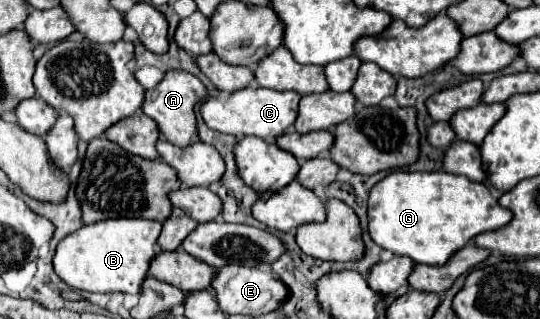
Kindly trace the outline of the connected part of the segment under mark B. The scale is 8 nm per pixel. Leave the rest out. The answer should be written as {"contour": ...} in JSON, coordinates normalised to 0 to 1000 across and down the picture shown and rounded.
{"contour":[[[204,683],[152,708],[104,771],[100,846],[141,909],[163,915],[237,915],[256,922],[274,859],[274,828],[289,796],[289,746],[300,702],[267,683]]]}

